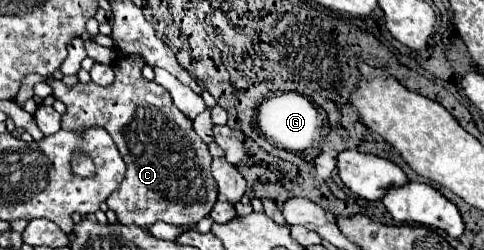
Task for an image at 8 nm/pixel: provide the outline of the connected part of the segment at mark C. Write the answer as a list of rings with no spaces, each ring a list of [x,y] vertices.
[[[120,57],[114,61],[114,73],[116,79],[108,87],[98,87],[96,83],[88,85],[74,85],[68,87],[58,79],[46,79],[46,83],[52,87],[54,97],[60,99],[68,109],[62,115],[62,129],[80,129],[86,125],[102,125],[114,143],[118,145],[118,151],[126,163],[126,175],[120,185],[108,199],[108,207],[116,213],[118,221],[124,225],[140,225],[148,227],[156,221],[172,223],[172,225],[196,225],[202,217],[210,213],[214,203],[218,201],[218,189],[216,181],[210,175],[210,163],[212,155],[206,147],[206,143],[196,135],[192,129],[192,121],[172,103],[170,93],[162,89],[162,85],[154,81],[146,81],[142,77],[142,57]]]

